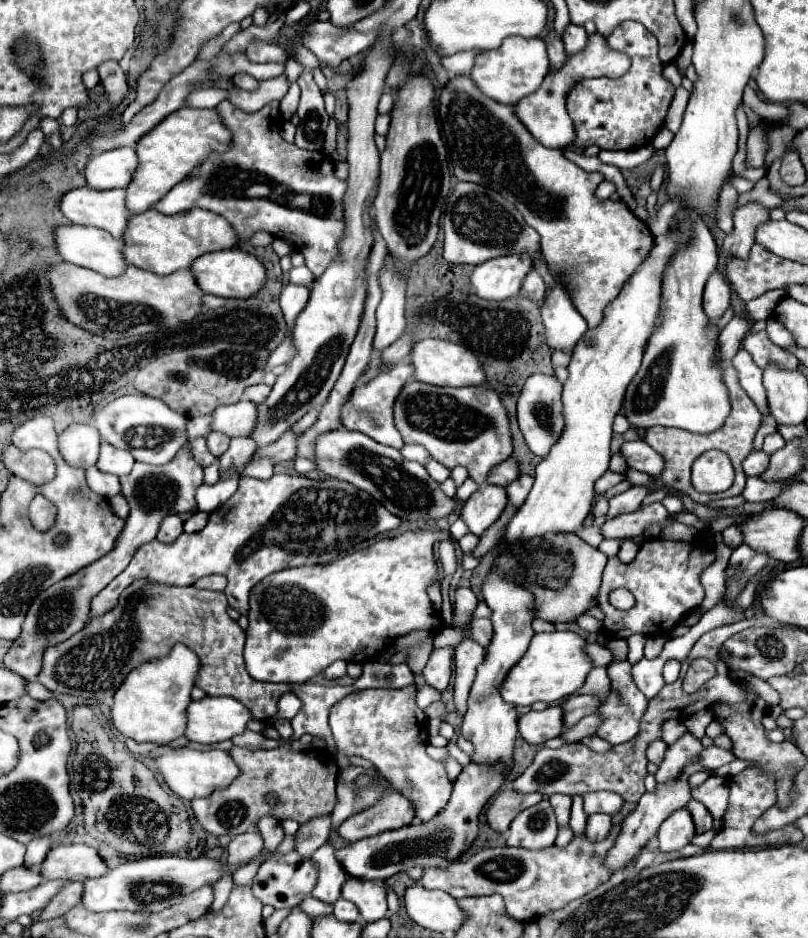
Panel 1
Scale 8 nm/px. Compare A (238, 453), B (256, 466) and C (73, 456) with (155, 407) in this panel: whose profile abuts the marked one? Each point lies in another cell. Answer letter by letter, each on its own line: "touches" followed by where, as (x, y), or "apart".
A: apart
B: apart
C: touches (97, 432)

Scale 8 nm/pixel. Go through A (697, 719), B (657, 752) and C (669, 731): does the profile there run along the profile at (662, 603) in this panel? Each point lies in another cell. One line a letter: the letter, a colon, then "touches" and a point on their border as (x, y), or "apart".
A: apart
B: apart
C: apart

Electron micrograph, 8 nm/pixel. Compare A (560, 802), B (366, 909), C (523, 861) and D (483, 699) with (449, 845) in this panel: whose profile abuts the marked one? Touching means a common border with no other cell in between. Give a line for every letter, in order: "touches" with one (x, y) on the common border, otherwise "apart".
A: apart
B: touches (365, 879)
C: touches (442, 866)
D: touches (492, 762)

